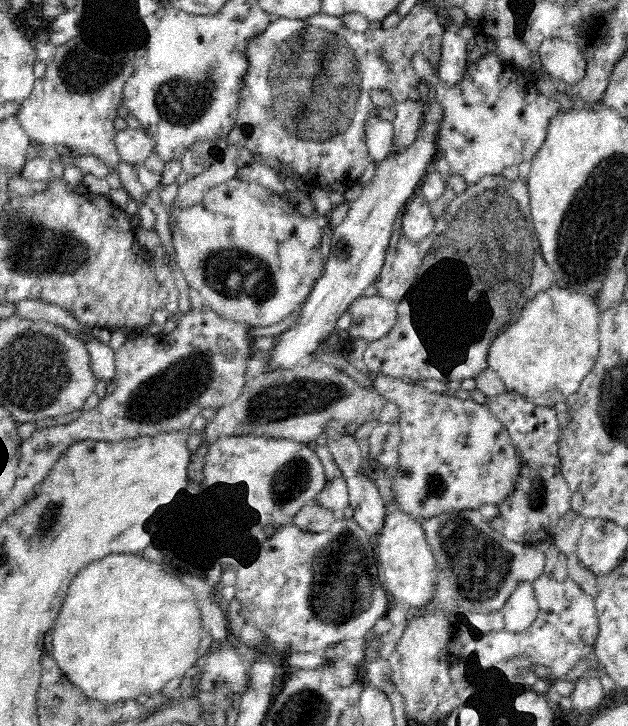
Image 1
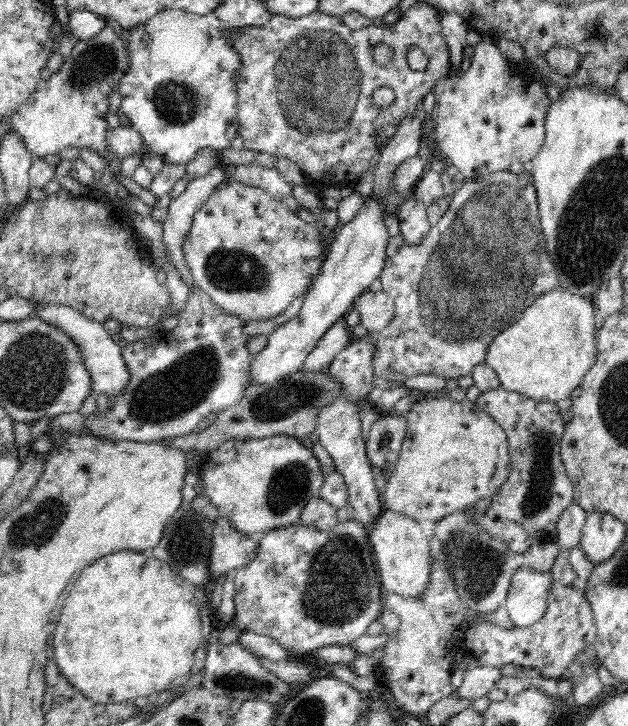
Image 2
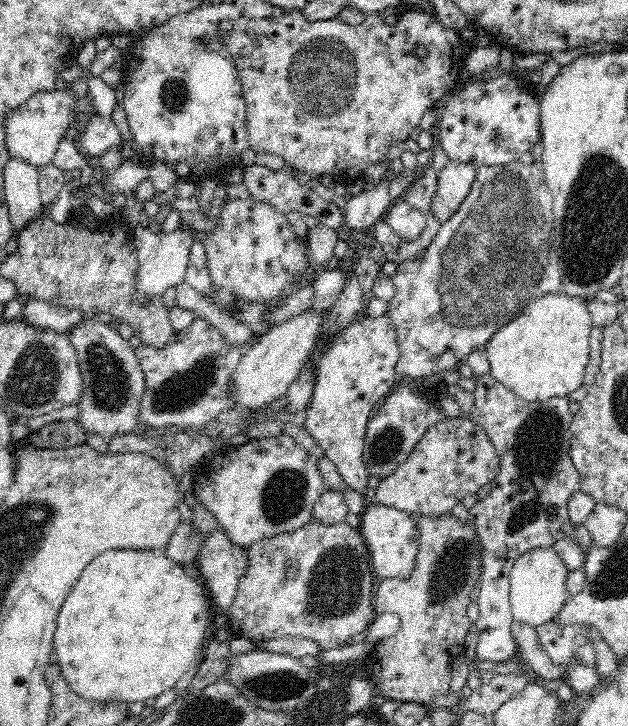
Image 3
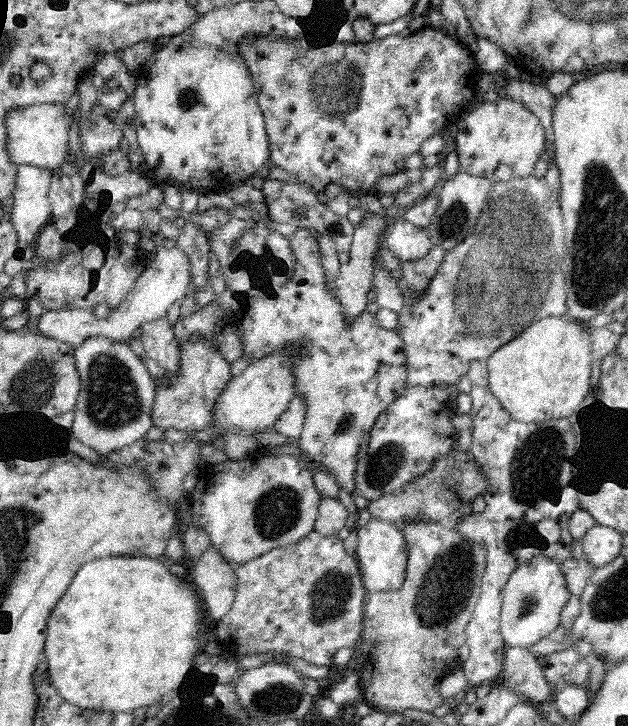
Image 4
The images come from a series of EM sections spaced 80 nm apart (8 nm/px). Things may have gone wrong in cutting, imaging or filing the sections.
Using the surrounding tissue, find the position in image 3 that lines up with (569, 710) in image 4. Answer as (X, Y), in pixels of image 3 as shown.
(580, 687)

